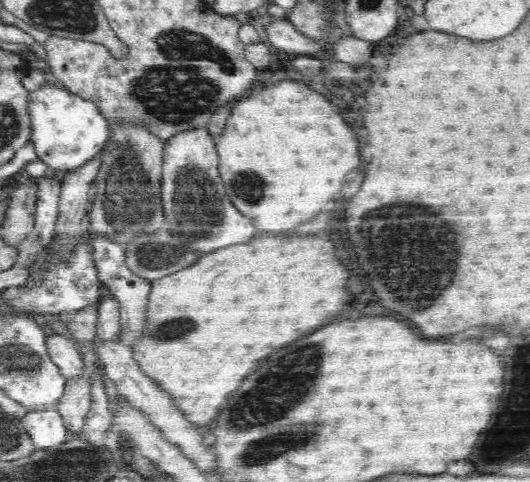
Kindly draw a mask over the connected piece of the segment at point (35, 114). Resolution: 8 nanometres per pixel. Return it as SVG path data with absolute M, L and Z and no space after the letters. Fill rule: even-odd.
M55 83L30 92L27 111L33 129L29 140L35 146L37 160L47 164L50 172L72 171L83 166L85 162L99 155L110 139L109 121L101 114L99 107L93 101L71 94Z

